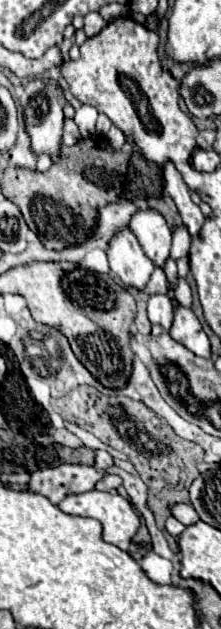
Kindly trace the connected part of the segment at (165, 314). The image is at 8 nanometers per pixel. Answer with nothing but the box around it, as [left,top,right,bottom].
[148,294,174,330]

